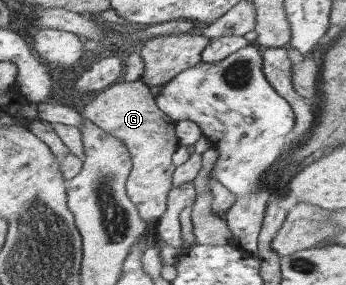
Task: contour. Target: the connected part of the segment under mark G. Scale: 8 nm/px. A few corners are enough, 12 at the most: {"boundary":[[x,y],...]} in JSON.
{"boundary":[[141,80],[81,113],[130,155],[125,192],[158,219],[175,169],[175,123]]}

